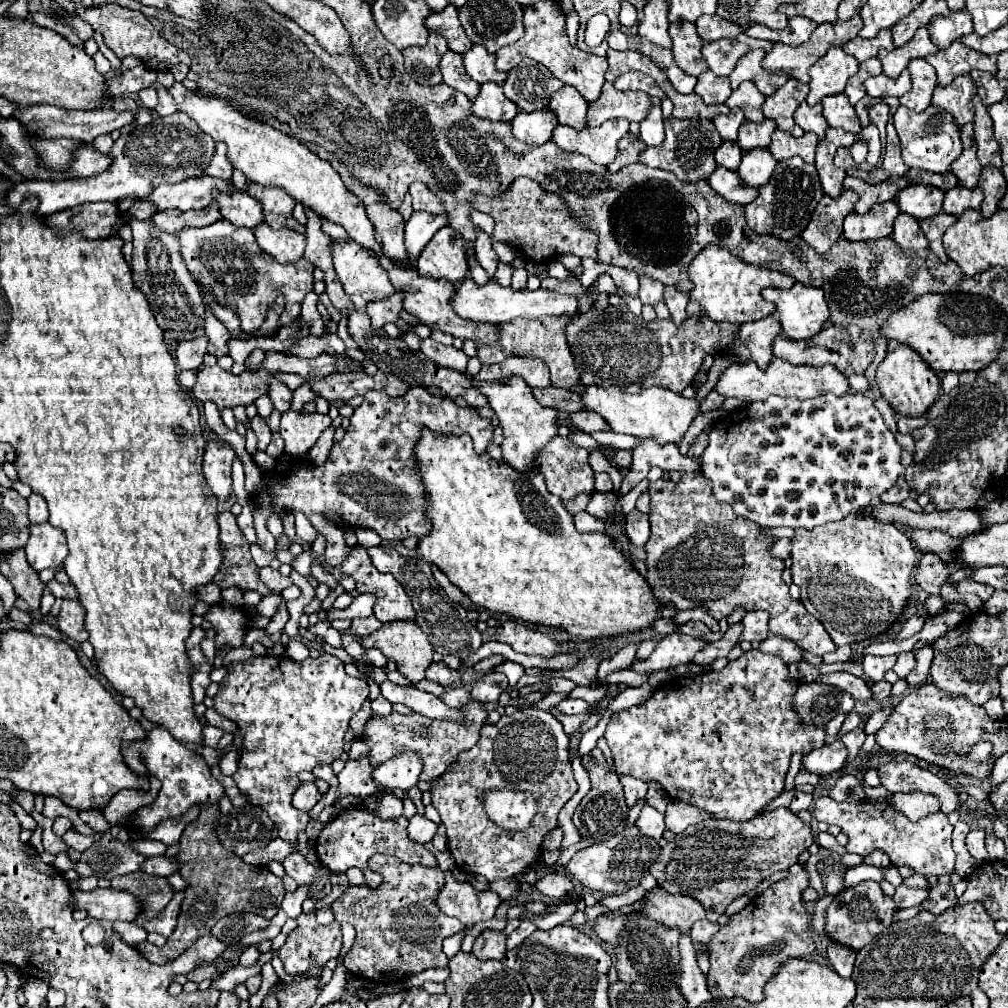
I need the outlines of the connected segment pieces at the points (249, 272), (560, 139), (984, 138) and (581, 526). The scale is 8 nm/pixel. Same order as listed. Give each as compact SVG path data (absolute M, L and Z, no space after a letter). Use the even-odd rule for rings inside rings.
M221 219L209 227L187 227L177 233L181 243L179 255L185 261L193 281L205 291L213 293L215 301L235 311L241 319L241 333L253 335L261 329L267 309L275 303L279 293L285 299L279 327L289 327L301 315L301 303L309 291L313 291L315 265L307 259L295 265L281 265L273 261L255 241L251 229L237 229L231 221Z
M627 119L605 121L601 127L585 127L581 131L559 125L553 131L553 141L565 151L577 151L597 165L609 165L617 155L617 141L629 131Z
M975 97L973 103L975 103L975 143L979 147L977 159L983 167L985 165L1001 167L1003 165L1001 149L999 149L999 143L995 141L995 137L993 137L993 121L987 113L987 107L981 103L979 97Z
M581 511L581 513L577 513L575 517L573 517L573 525L579 529L579 531L603 531L603 523L599 523L599 521L595 521L589 513L585 513L585 511Z

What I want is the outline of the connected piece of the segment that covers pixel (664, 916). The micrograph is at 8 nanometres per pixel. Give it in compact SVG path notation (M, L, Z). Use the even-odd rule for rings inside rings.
M655 887L645 897L645 907L639 911L645 917L663 923L665 927L679 927L681 933L691 929L695 921L705 919L703 905L687 895L671 895Z

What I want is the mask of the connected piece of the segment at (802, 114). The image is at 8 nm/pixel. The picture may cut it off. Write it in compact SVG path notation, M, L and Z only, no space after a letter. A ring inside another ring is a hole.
M805 101L799 105L799 109L795 111L795 123L803 129L803 131L813 131L817 133L819 139L825 139L825 129L827 129L827 121L821 113L821 103L815 107L809 107Z

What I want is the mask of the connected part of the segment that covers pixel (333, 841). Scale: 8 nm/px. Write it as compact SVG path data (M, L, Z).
M343 809L333 821L325 825L321 831L317 843L317 855L323 865L327 865L333 873L345 873L349 867L359 867L365 875L365 881L369 887L377 887L377 873L373 873L367 865L369 857L375 853L385 853L385 855L395 855L403 863L409 865L427 865L435 867L435 855L425 849L423 845L415 843L407 835L407 817L397 817L397 819L381 819L369 809Z

